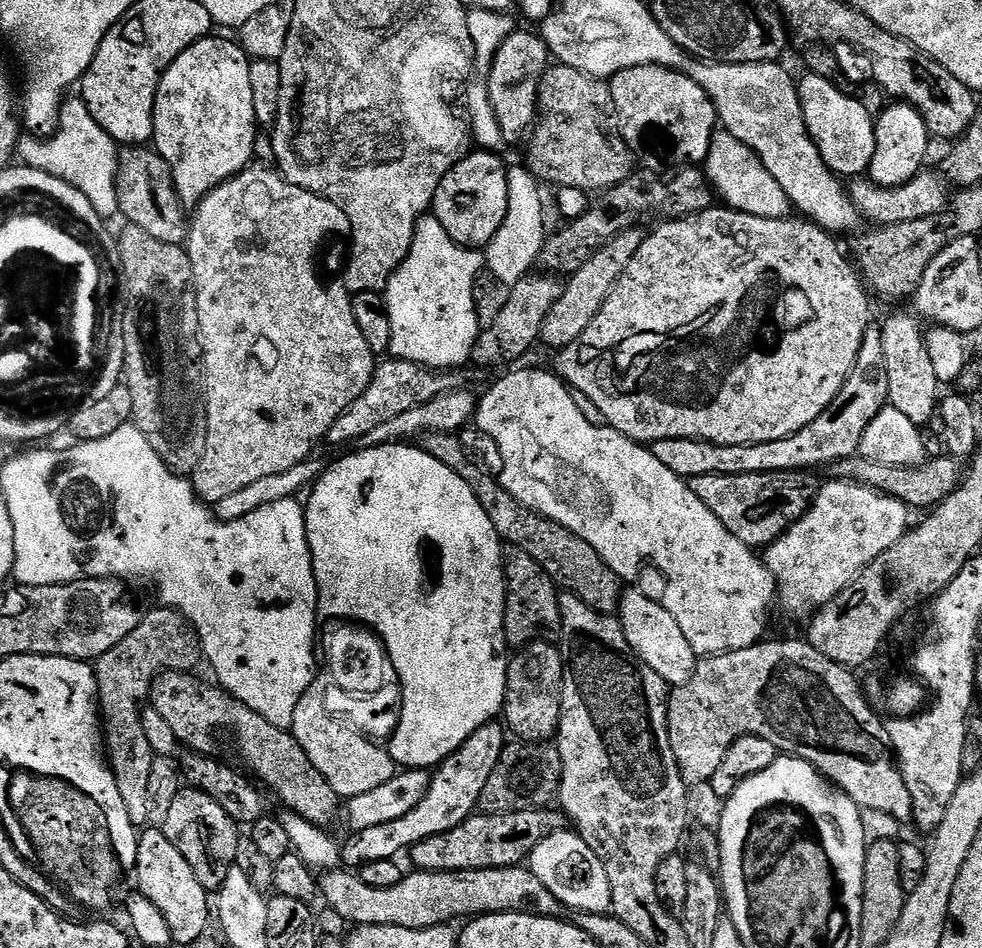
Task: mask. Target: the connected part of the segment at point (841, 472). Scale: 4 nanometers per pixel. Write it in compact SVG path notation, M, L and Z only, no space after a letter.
M946 454L942 458L928 458L924 463L914 468L903 468L895 464L886 466L886 462L874 462L862 455L848 456L837 460L831 465L830 472L837 480L851 480L857 484L865 484L875 492L884 492L888 496L898 498L909 509L924 508L931 510L946 499L960 485L962 479L962 464L957 457Z

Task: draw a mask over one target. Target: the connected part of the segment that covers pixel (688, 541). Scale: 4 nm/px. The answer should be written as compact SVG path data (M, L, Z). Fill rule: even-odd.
M519 368L505 371L505 376L485 396L479 397L474 413L474 424L500 451L500 485L519 504L525 504L539 516L566 526L566 530L590 542L602 562L606 562L621 581L638 579L643 564L652 563L658 568L668 579L662 595L664 609L678 622L696 657L719 656L722 652L761 643L766 636L764 631L768 628L772 604L774 608L778 600L776 580L763 559L738 542L702 503L702 498L694 494L691 483L654 458L651 447L638 444L613 428L594 426L590 418L578 410L573 389L555 371Z

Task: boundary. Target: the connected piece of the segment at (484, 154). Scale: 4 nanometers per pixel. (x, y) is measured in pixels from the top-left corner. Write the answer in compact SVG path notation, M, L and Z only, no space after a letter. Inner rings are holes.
M472 150L442 178L432 199L431 211L450 234L455 244L473 250L487 249L488 243L498 234L498 226L506 218L508 205L509 165L499 160L492 150Z

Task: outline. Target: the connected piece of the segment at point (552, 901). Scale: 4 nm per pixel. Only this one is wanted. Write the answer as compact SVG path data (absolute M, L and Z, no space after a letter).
M527 867L487 868L473 872L409 871L395 886L366 886L352 870L325 871L318 880L323 903L342 914L348 926L433 928L489 912L525 912L531 916L565 915L566 909Z

